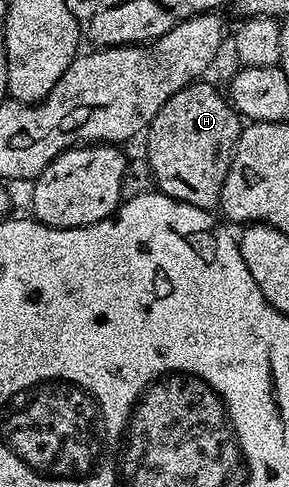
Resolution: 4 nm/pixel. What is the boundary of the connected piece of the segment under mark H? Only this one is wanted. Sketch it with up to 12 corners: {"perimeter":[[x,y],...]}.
{"perimeter":[[189,83],[146,132],[155,186],[216,209],[242,116]]}

